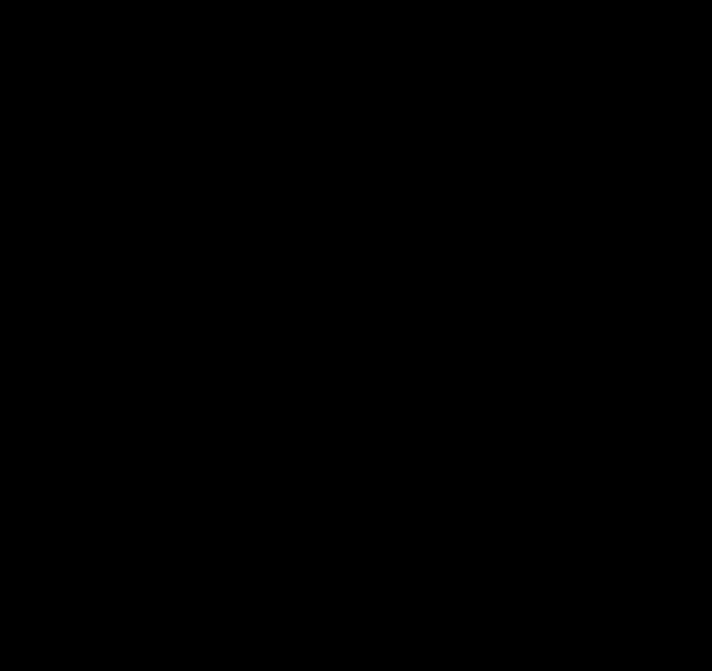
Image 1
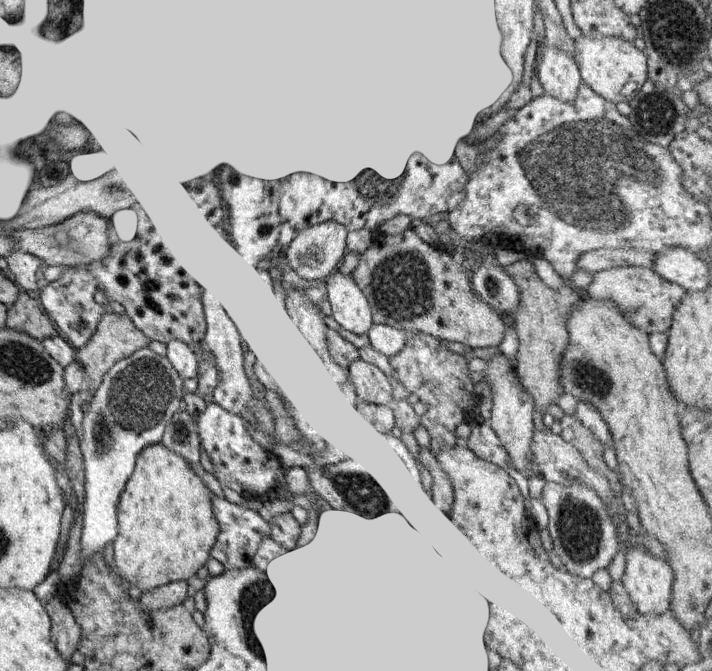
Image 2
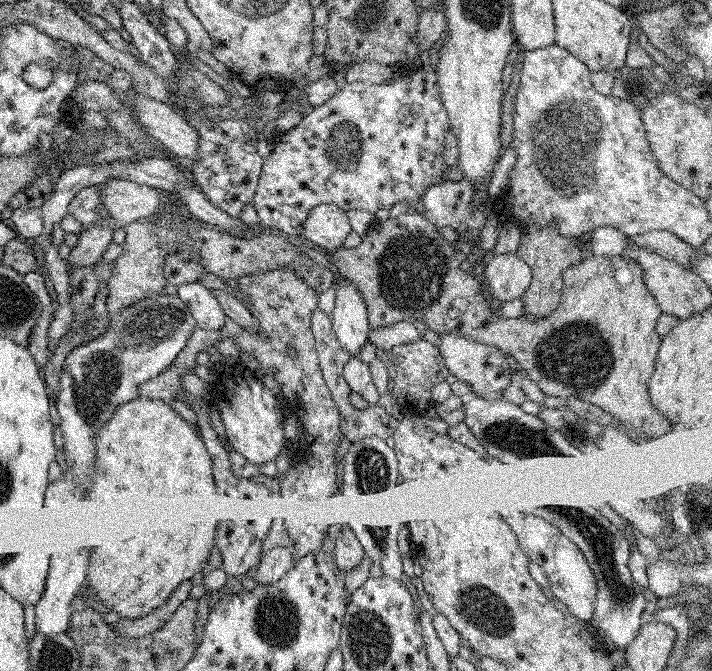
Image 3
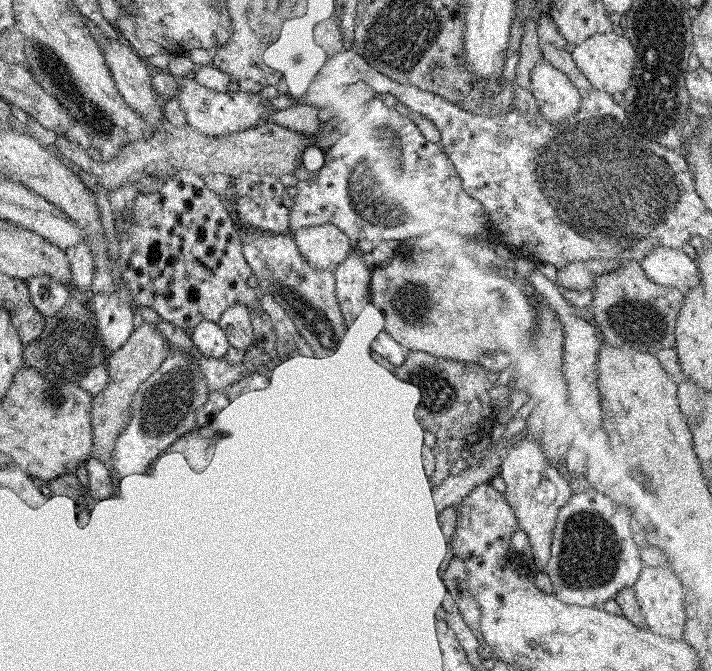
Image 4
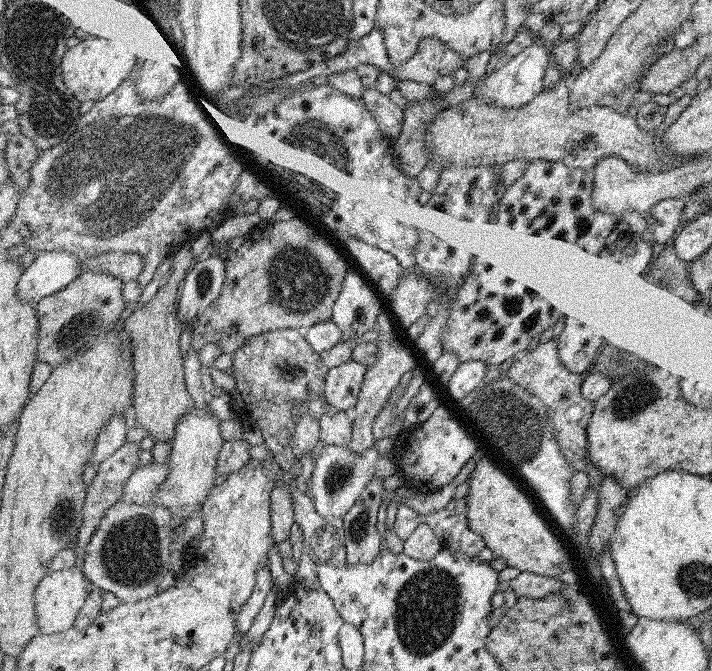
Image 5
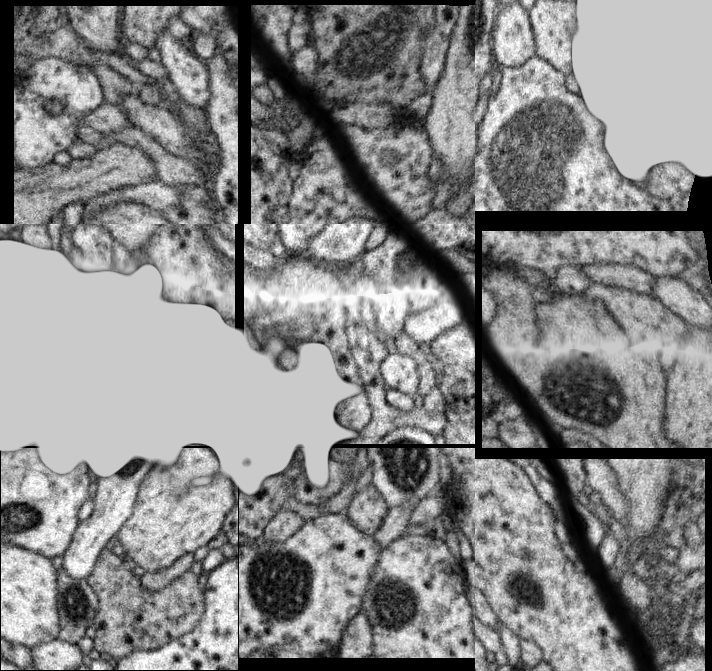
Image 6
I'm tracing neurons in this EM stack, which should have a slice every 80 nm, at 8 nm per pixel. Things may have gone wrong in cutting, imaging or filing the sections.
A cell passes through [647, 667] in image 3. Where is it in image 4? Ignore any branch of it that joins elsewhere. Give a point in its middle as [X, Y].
[662, 598]

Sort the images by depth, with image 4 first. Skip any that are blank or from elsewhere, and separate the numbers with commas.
4, 5, 2, 6, 3

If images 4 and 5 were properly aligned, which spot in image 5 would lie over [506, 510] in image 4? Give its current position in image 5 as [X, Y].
[213, 504]

